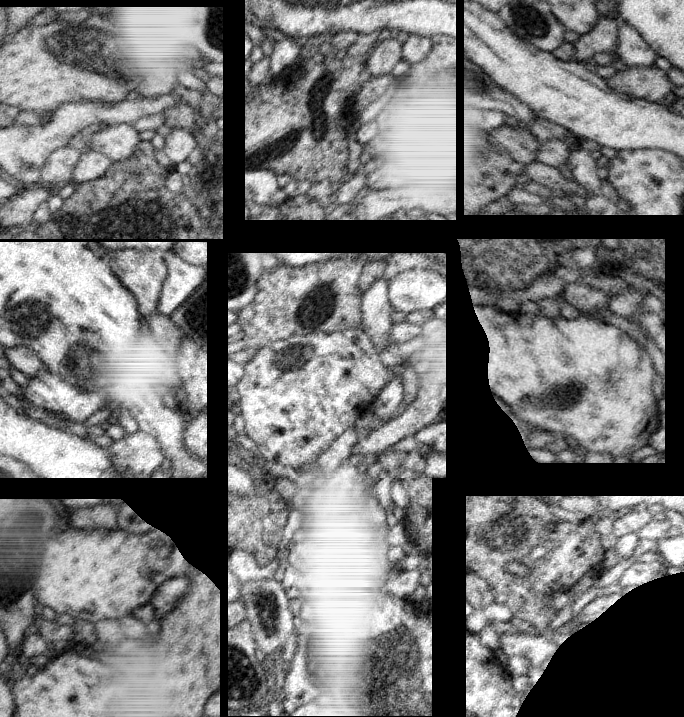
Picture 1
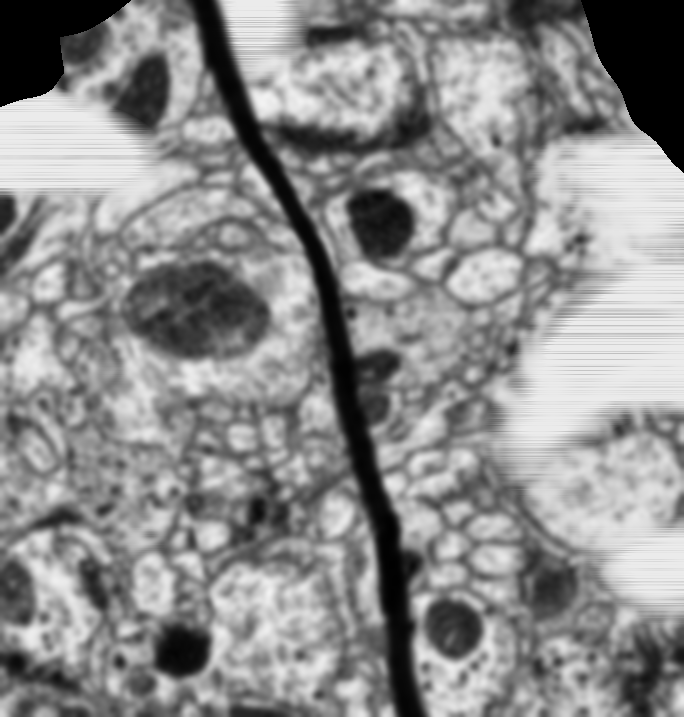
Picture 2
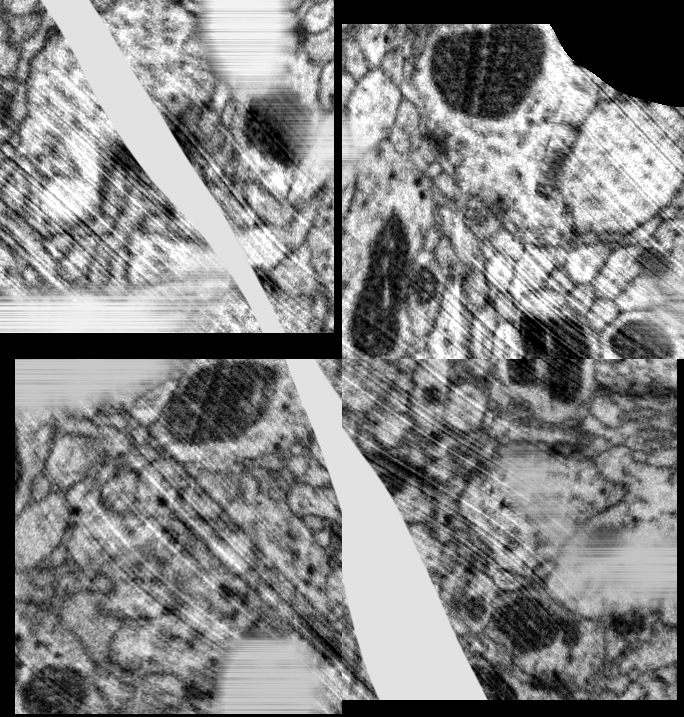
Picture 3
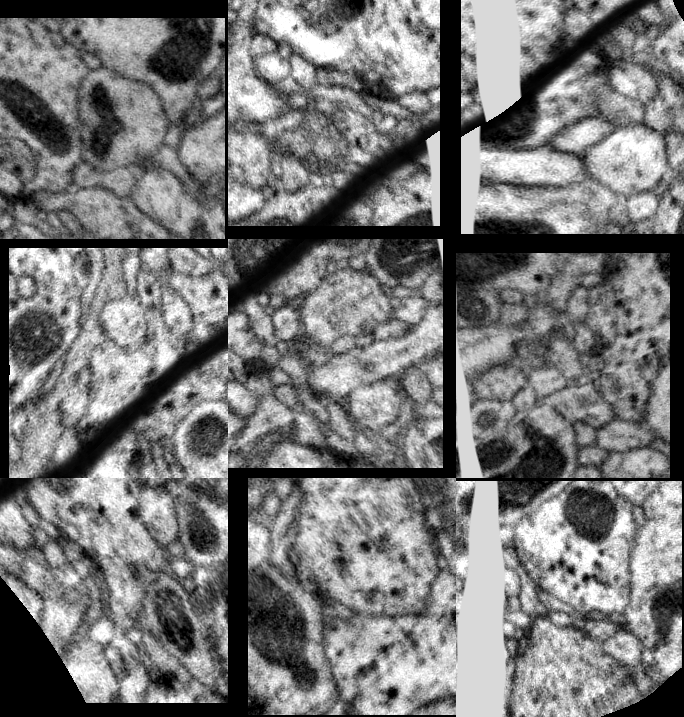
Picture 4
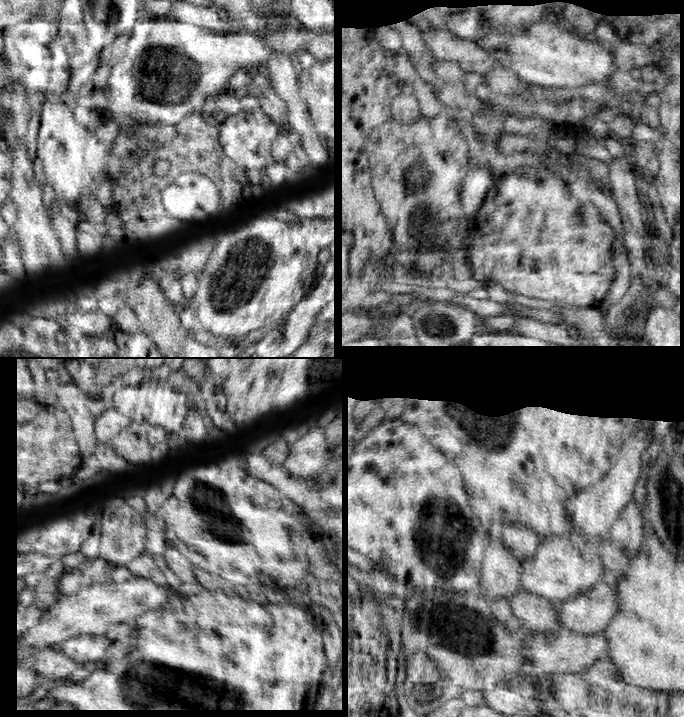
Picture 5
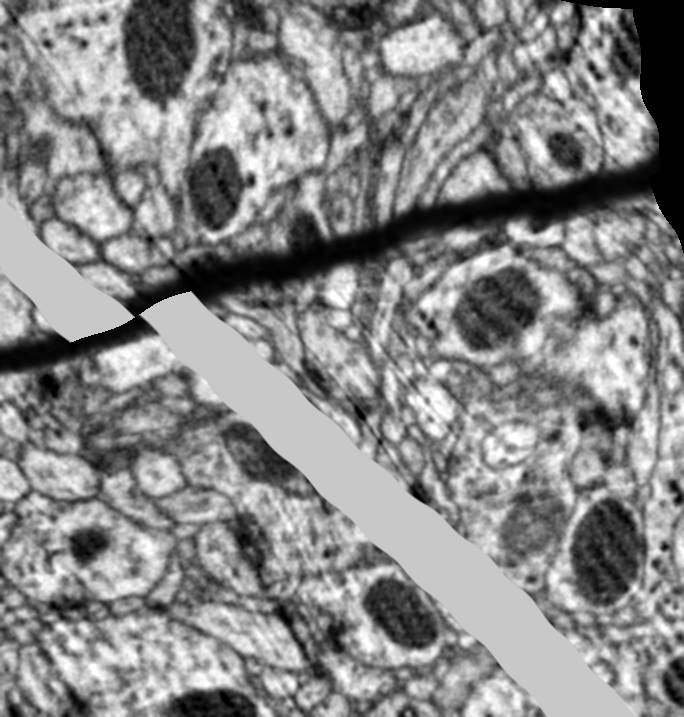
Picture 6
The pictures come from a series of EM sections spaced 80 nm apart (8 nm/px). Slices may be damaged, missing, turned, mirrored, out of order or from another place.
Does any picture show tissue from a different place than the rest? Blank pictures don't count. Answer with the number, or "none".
1

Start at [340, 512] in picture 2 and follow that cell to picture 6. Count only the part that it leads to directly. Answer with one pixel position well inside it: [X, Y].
[343, 281]

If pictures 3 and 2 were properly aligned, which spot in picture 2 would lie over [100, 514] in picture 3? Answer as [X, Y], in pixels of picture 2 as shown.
[47, 343]

